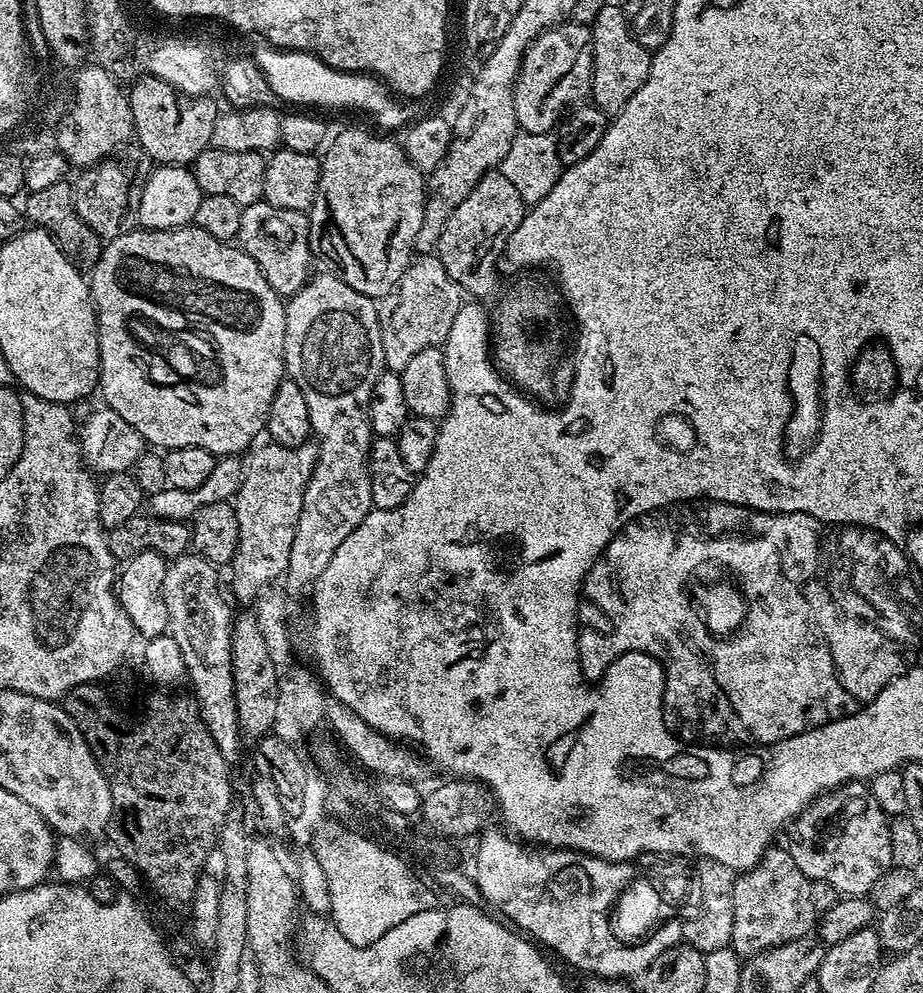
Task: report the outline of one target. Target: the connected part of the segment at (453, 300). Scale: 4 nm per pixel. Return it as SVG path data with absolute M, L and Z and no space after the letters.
M424 254L413 259L396 287L378 304L385 369L401 372L420 351L443 346L462 306L460 296L460 285L446 274L446 266L442 266L439 256Z

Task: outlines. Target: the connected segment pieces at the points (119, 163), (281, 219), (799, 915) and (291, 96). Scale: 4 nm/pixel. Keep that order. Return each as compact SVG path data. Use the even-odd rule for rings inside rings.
M107 158L85 167L72 184L72 197L80 224L97 232L104 242L124 236L138 224L141 185L138 180L136 184L136 164L132 160L114 159L118 158Z
M263 198L242 207L239 247L254 258L254 262L258 262L258 270L262 270L266 282L270 282L270 286L282 298L292 297L303 284L307 284L313 271L314 249L308 233L308 221L305 213L270 206Z
M768 847L753 868L741 871L732 882L734 930L730 947L740 958L777 948L791 940L803 940L818 924L818 913L810 902L812 881L798 870L787 847L776 847Z
M266 42L256 43L260 44L253 46L249 57L262 70L263 76L267 78L267 84L277 99L282 98L292 102L294 106L308 104L328 108L361 109L382 116L390 127L401 127L400 129L409 125L419 115L415 101L394 97L391 89L377 77L338 71L307 52L276 49Z

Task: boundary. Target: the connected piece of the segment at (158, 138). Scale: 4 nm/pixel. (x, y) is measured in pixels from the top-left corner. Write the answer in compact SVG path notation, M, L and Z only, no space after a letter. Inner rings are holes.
M149 74L142 76L141 80L132 89L129 87L126 92L130 114L132 115L135 143L140 143L141 150L150 159L156 160L152 162L155 162L157 165L191 165L198 158L198 154L202 154L211 145L218 107L216 108L212 98L193 98L188 95L181 95L175 88L172 88L167 82L160 80L156 76Z

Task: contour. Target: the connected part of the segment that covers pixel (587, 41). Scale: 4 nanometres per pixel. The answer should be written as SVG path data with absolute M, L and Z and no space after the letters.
M565 22L547 29L526 50L524 60L520 63L520 76L516 80L516 88L512 92L516 126L521 132L536 135L551 133L561 117L589 95L592 86L592 30L587 23L572 23Z

